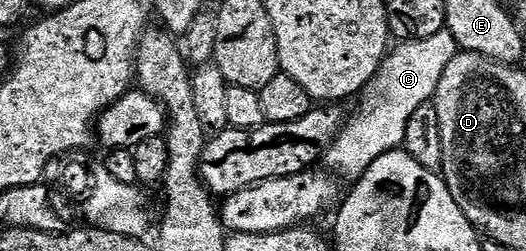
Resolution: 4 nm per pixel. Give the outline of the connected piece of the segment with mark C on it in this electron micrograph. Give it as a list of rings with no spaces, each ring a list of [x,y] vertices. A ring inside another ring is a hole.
[[[446,29],[433,37],[408,39],[398,46],[384,59],[375,78],[366,88],[359,112],[344,122],[339,136],[328,149],[325,156],[328,172],[336,176],[344,175],[348,181],[354,181],[367,172],[377,157],[400,150],[405,141],[409,117],[413,117],[421,105],[434,100],[437,85],[441,85],[441,73],[445,73],[445,65],[449,65],[457,53],[455,38]]]

